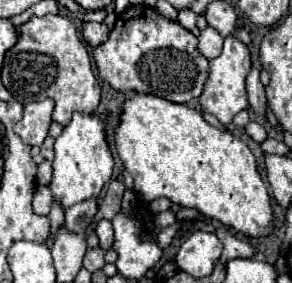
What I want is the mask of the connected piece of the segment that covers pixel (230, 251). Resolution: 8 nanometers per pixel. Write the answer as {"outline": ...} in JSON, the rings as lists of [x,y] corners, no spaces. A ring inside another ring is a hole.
{"outline":[[[217,228],[215,230],[215,234],[217,234],[217,238],[223,242],[223,254],[221,254],[221,258],[219,258],[219,262],[225,266],[229,260],[233,260],[233,258],[251,258],[255,252],[257,252],[257,248],[251,244],[251,240],[249,238],[239,238],[239,236],[235,236],[235,234],[229,234],[229,230],[227,228]]]}

